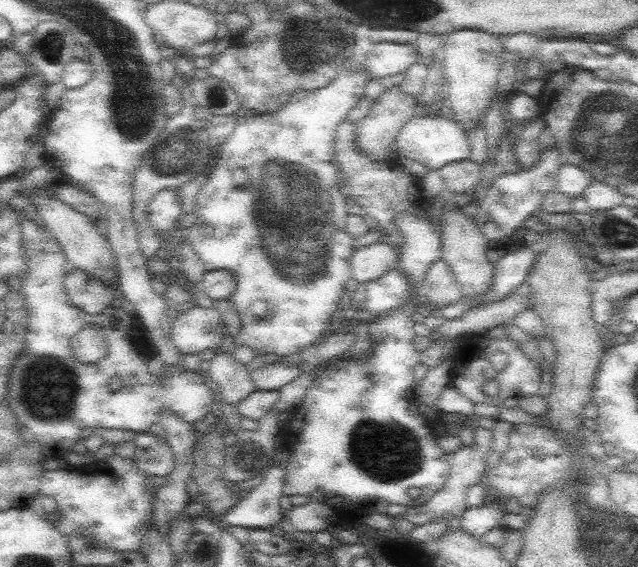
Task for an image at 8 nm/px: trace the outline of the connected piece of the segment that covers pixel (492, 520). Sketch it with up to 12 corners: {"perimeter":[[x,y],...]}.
{"perimeter":[[499,501],[467,507],[459,529],[471,537],[503,525]]}

